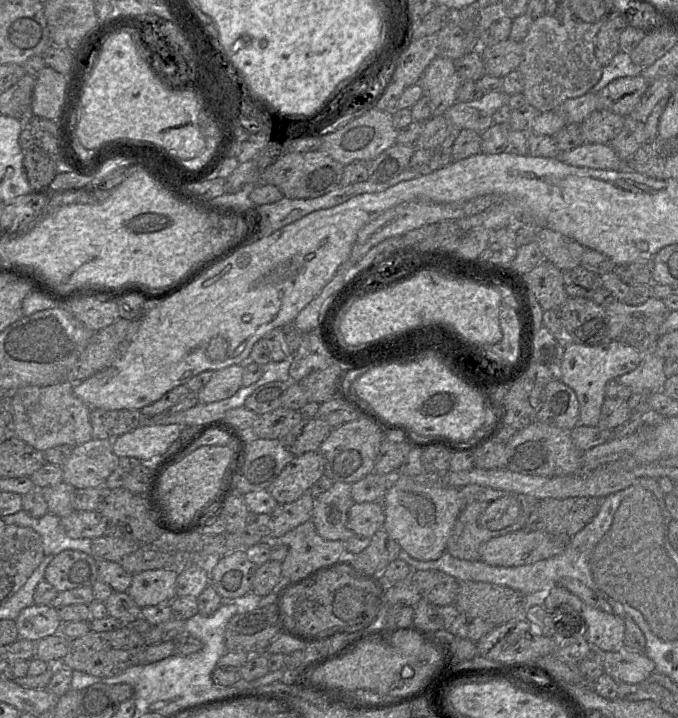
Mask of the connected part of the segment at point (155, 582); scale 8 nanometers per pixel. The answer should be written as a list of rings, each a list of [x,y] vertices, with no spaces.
[[[153,569],[133,574],[127,593],[140,608],[171,603],[176,597],[177,577],[178,571],[174,569]]]

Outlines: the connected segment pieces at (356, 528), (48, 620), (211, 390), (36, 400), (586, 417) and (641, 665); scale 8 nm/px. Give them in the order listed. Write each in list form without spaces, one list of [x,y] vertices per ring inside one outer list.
[[[381,502],[354,503],[350,508],[351,529],[356,535],[372,537],[383,528],[384,507]]]
[[[36,605],[23,609],[15,619],[19,639],[38,641],[57,634],[61,626],[58,609]]]
[[[234,364],[214,371],[196,397],[198,403],[212,403],[231,397],[242,387],[244,364]]]
[[[74,384],[27,386],[12,392],[12,435],[40,452],[61,445],[75,447],[92,439],[91,408],[74,394]]]
[[[605,341],[582,345],[571,343],[565,347],[563,359],[557,369],[557,377],[577,396],[579,402],[579,424],[598,426],[601,408],[605,400],[606,384],[634,370],[643,354],[635,348],[617,341]]]
[[[625,647],[603,653],[604,672],[616,681],[638,684],[646,680],[654,671],[654,662],[645,653],[635,652]]]

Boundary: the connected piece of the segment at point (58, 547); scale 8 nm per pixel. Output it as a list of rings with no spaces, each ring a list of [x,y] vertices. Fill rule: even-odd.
[[[19,511],[1,518],[6,525],[29,527],[36,531],[42,539],[45,556],[54,556],[66,550],[91,554],[92,539],[71,538],[64,530],[61,518],[53,514],[47,513],[41,518],[32,518],[24,511]]]

